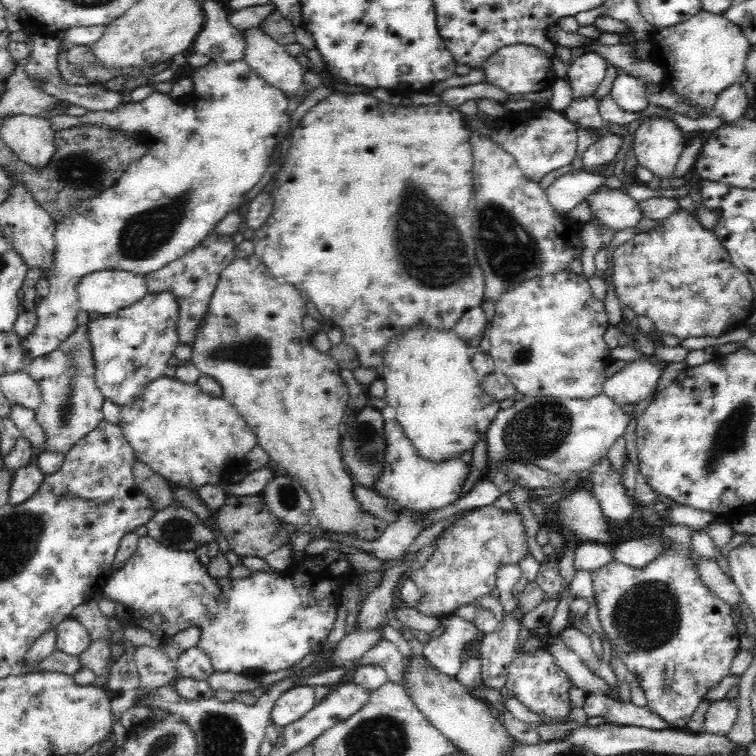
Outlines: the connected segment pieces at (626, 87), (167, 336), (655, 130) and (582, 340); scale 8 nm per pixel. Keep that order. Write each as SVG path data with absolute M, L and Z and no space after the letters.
M628 74L616 77L611 98L626 112L642 113L649 106L646 86Z
M161 292L147 294L132 306L90 320L86 324L86 335L92 346L95 383L105 398L113 400L118 407L124 406L135 398L138 391L150 384L150 381L164 375L164 370L168 368L168 359L179 346L176 322L176 299L170 293Z
M650 118L635 131L633 148L637 164L660 180L673 178L676 162L687 144L688 135L668 118Z
M569 270L557 272L552 275L546 275L536 277L527 280L525 283L518 285L513 291L505 292L498 299L495 304L495 316L491 323L491 330L489 334L491 349L488 354L492 357L495 368L498 371L502 371L502 374L508 378L508 380L514 385L514 388L520 394L526 396L550 396L556 398L571 398L571 399L591 399L599 394L603 393L603 384L608 378L604 370L606 366L612 361L610 358L611 349L604 341L604 334L611 324L608 322L608 315L606 315L606 308L604 307L604 301L596 299L590 284L586 280L583 274L574 274Z

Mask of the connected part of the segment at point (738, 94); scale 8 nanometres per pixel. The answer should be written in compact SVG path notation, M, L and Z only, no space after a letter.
M739 82L718 95L713 115L722 121L720 126L732 125L746 118L747 108L747 96L742 89L742 84Z

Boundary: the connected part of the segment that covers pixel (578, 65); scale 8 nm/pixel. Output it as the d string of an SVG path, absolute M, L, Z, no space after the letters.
M596 52L575 54L567 77L574 89L574 99L596 93L606 76L606 65L607 60Z

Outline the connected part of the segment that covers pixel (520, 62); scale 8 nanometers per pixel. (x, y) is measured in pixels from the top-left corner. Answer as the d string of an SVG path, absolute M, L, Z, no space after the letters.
M515 44L502 47L481 66L486 72L486 83L500 88L508 95L526 94L546 90L558 79L552 70L551 56L535 46Z

